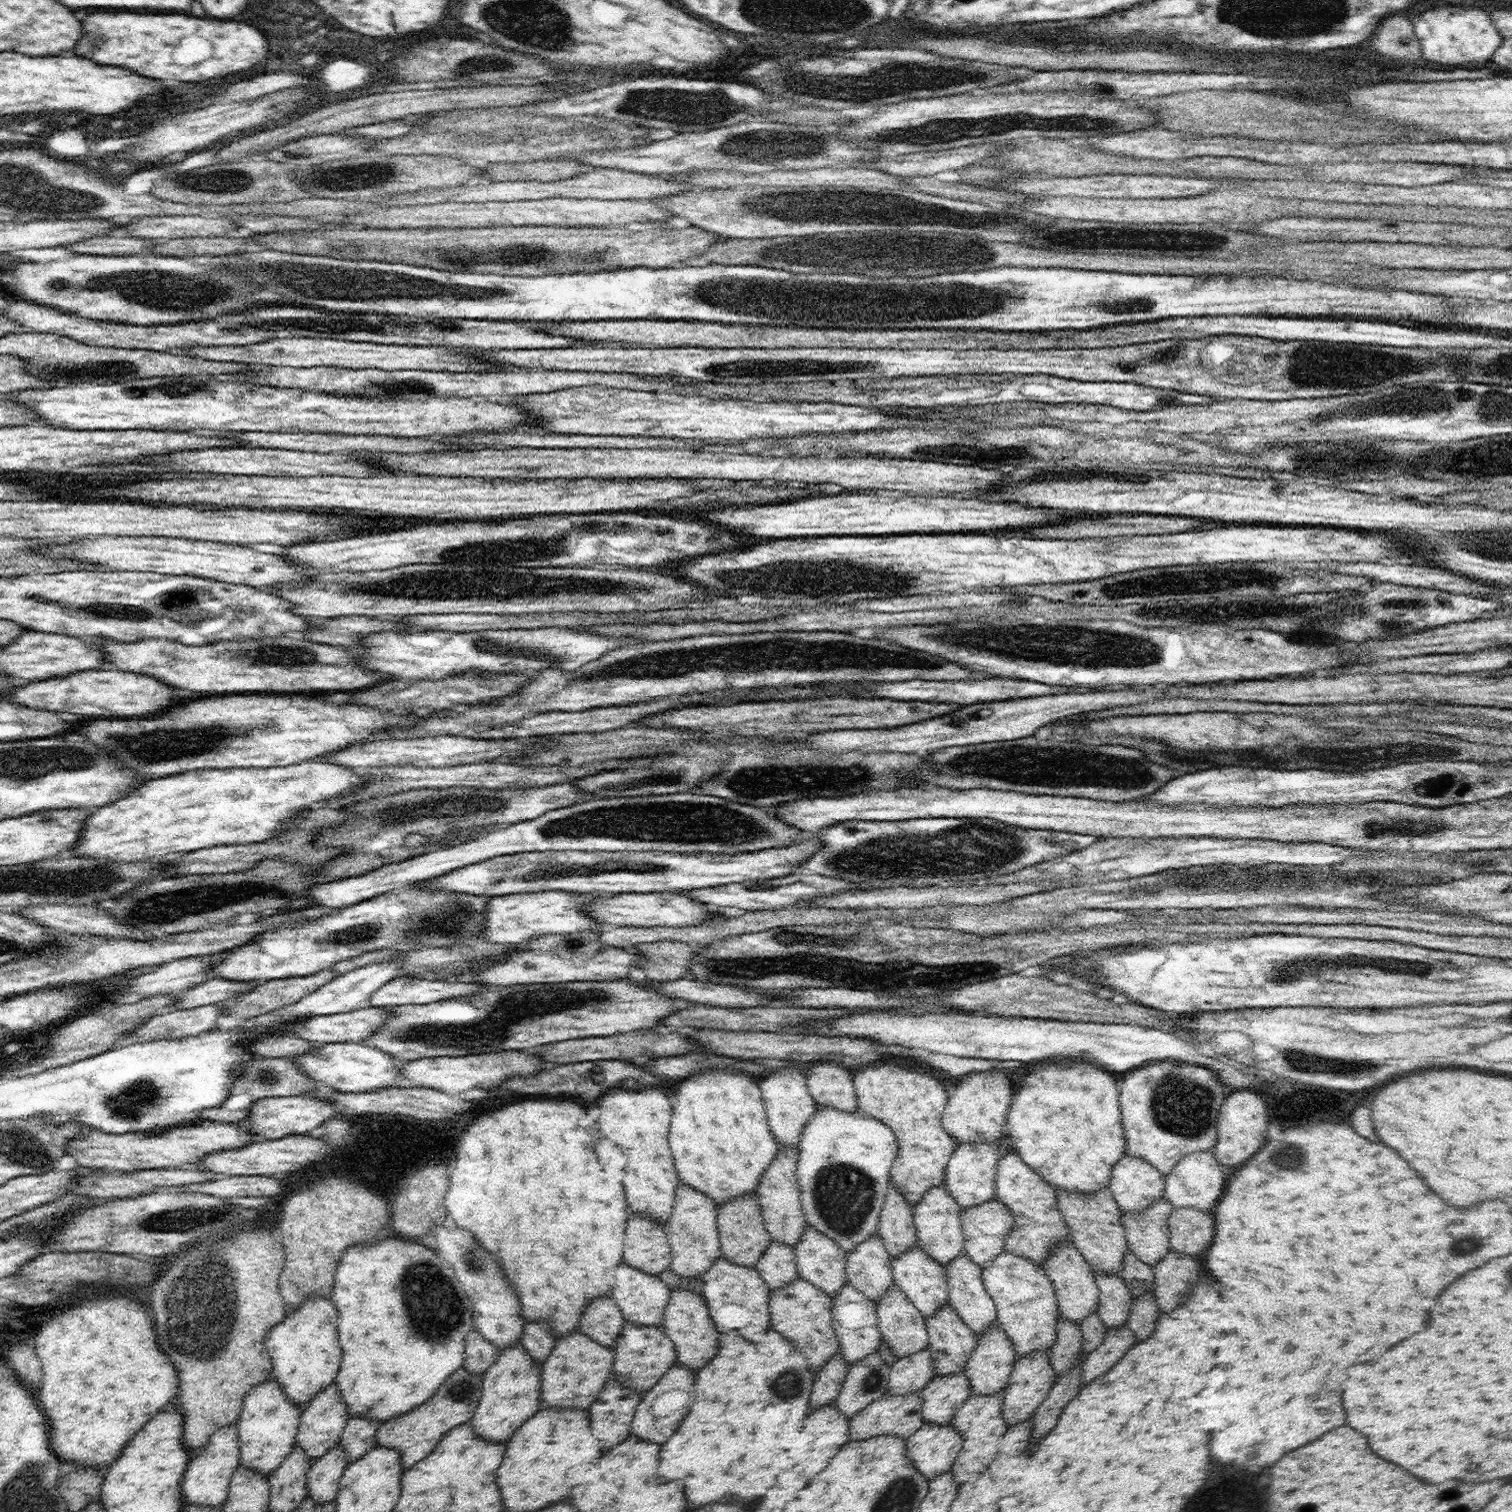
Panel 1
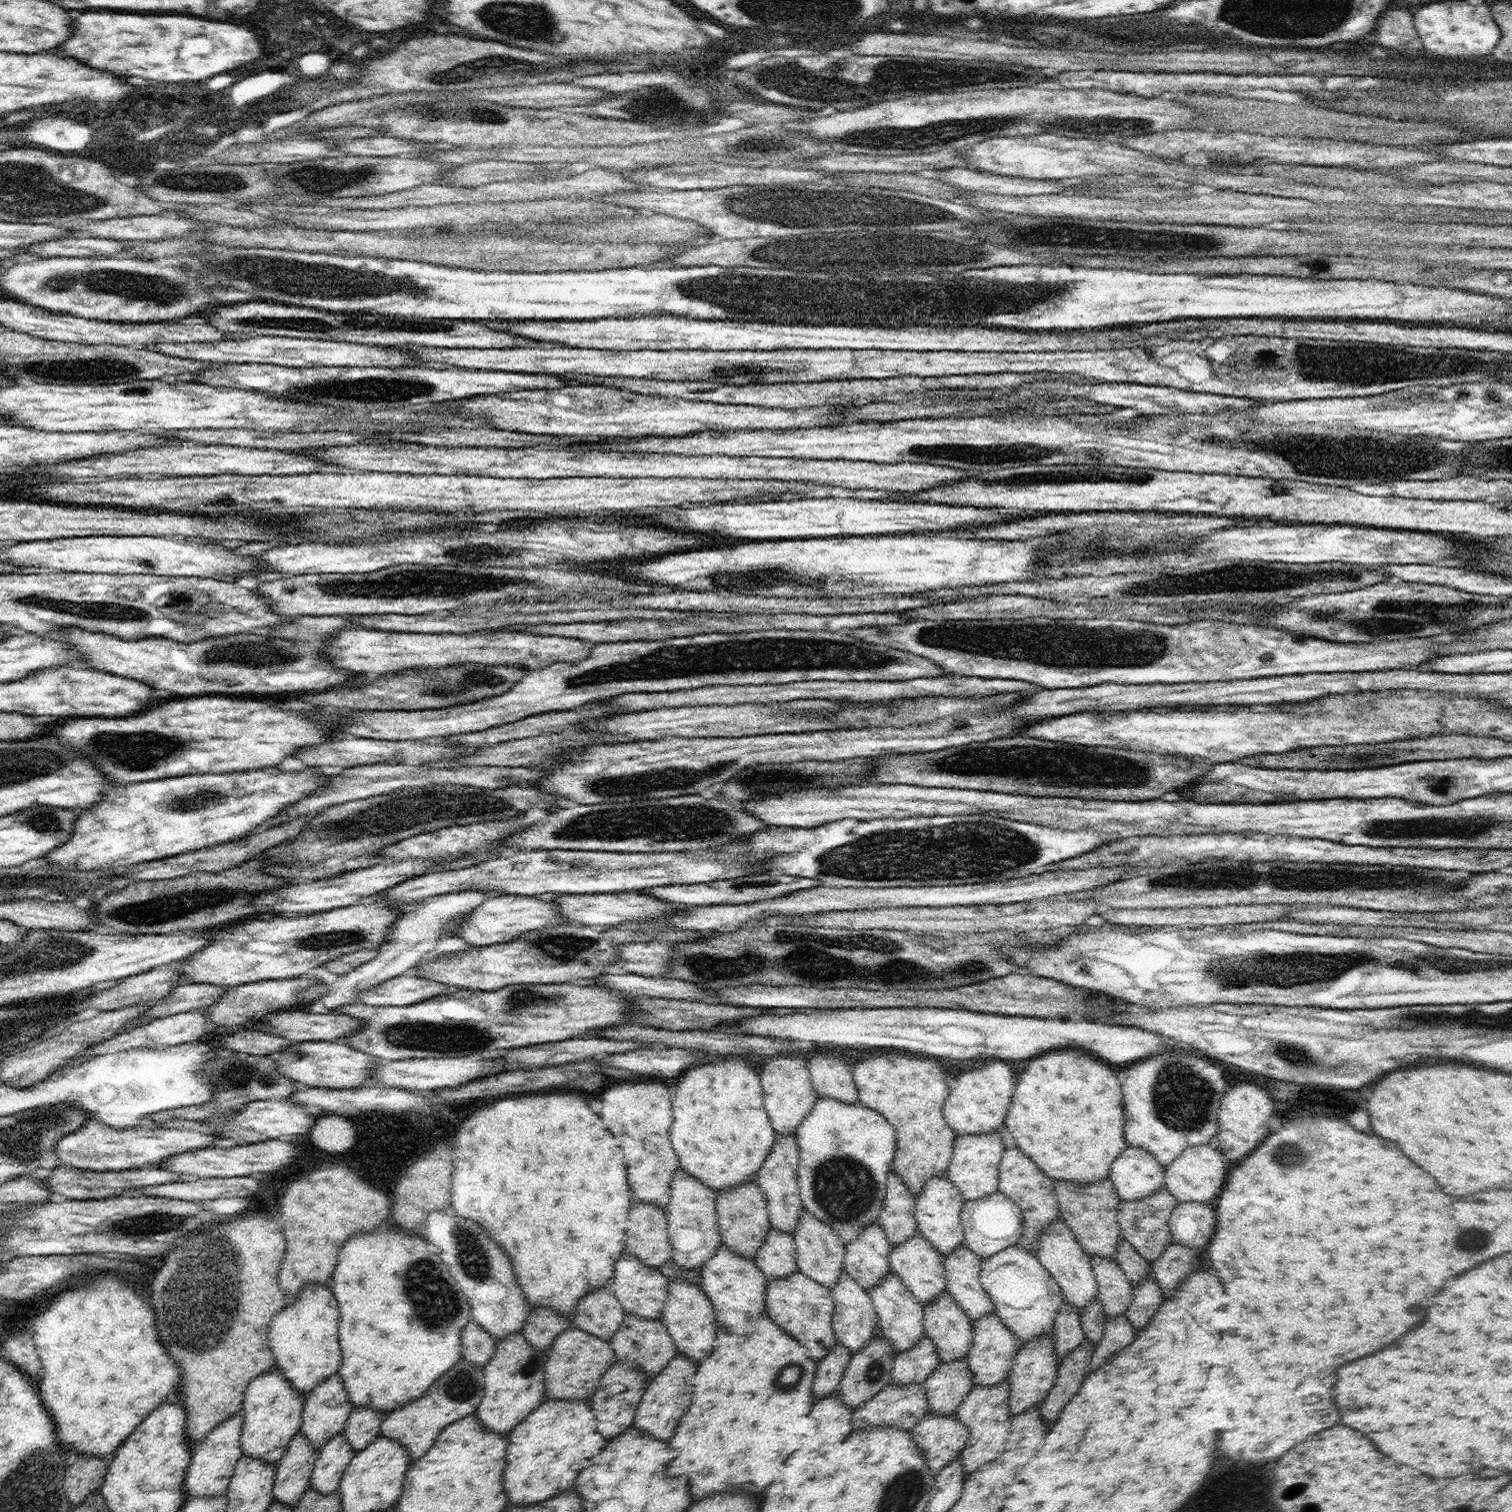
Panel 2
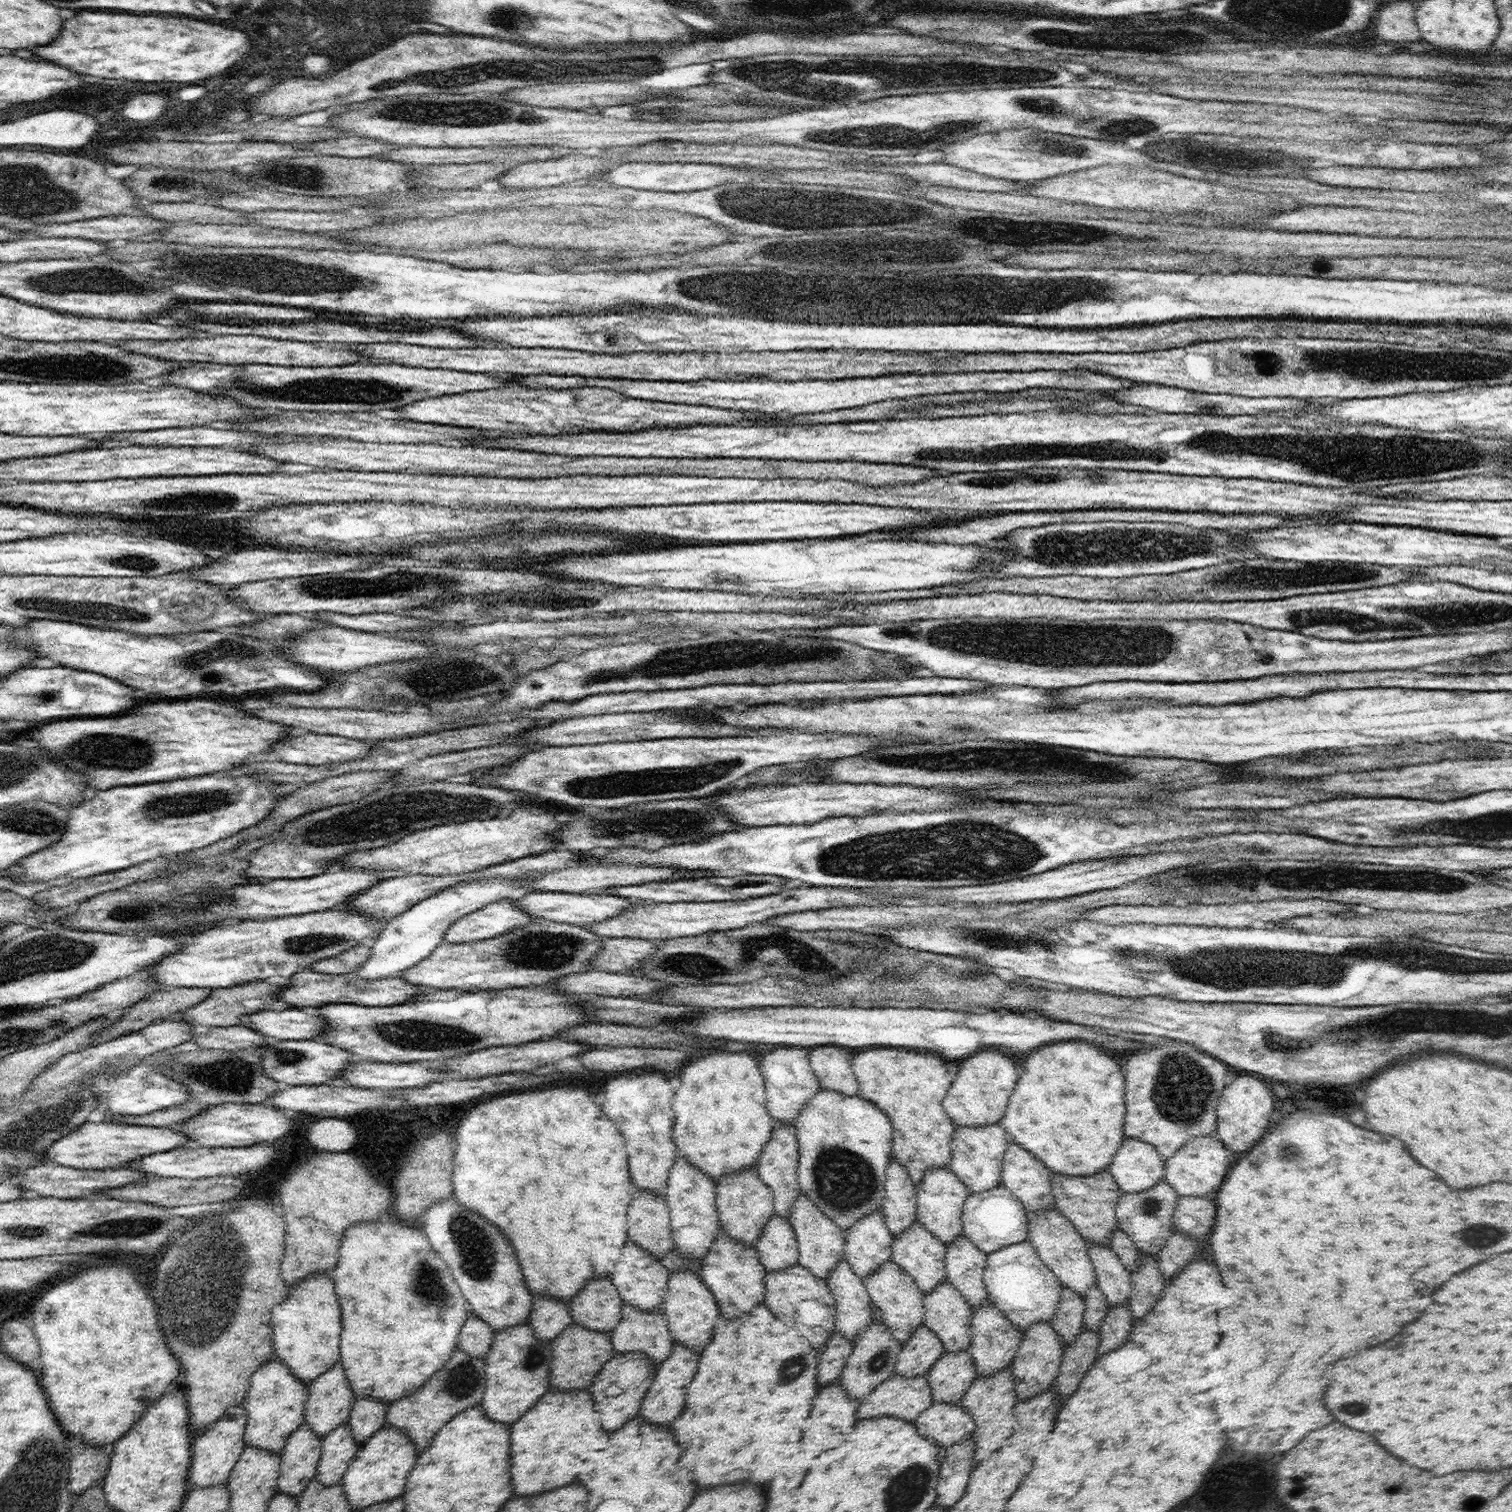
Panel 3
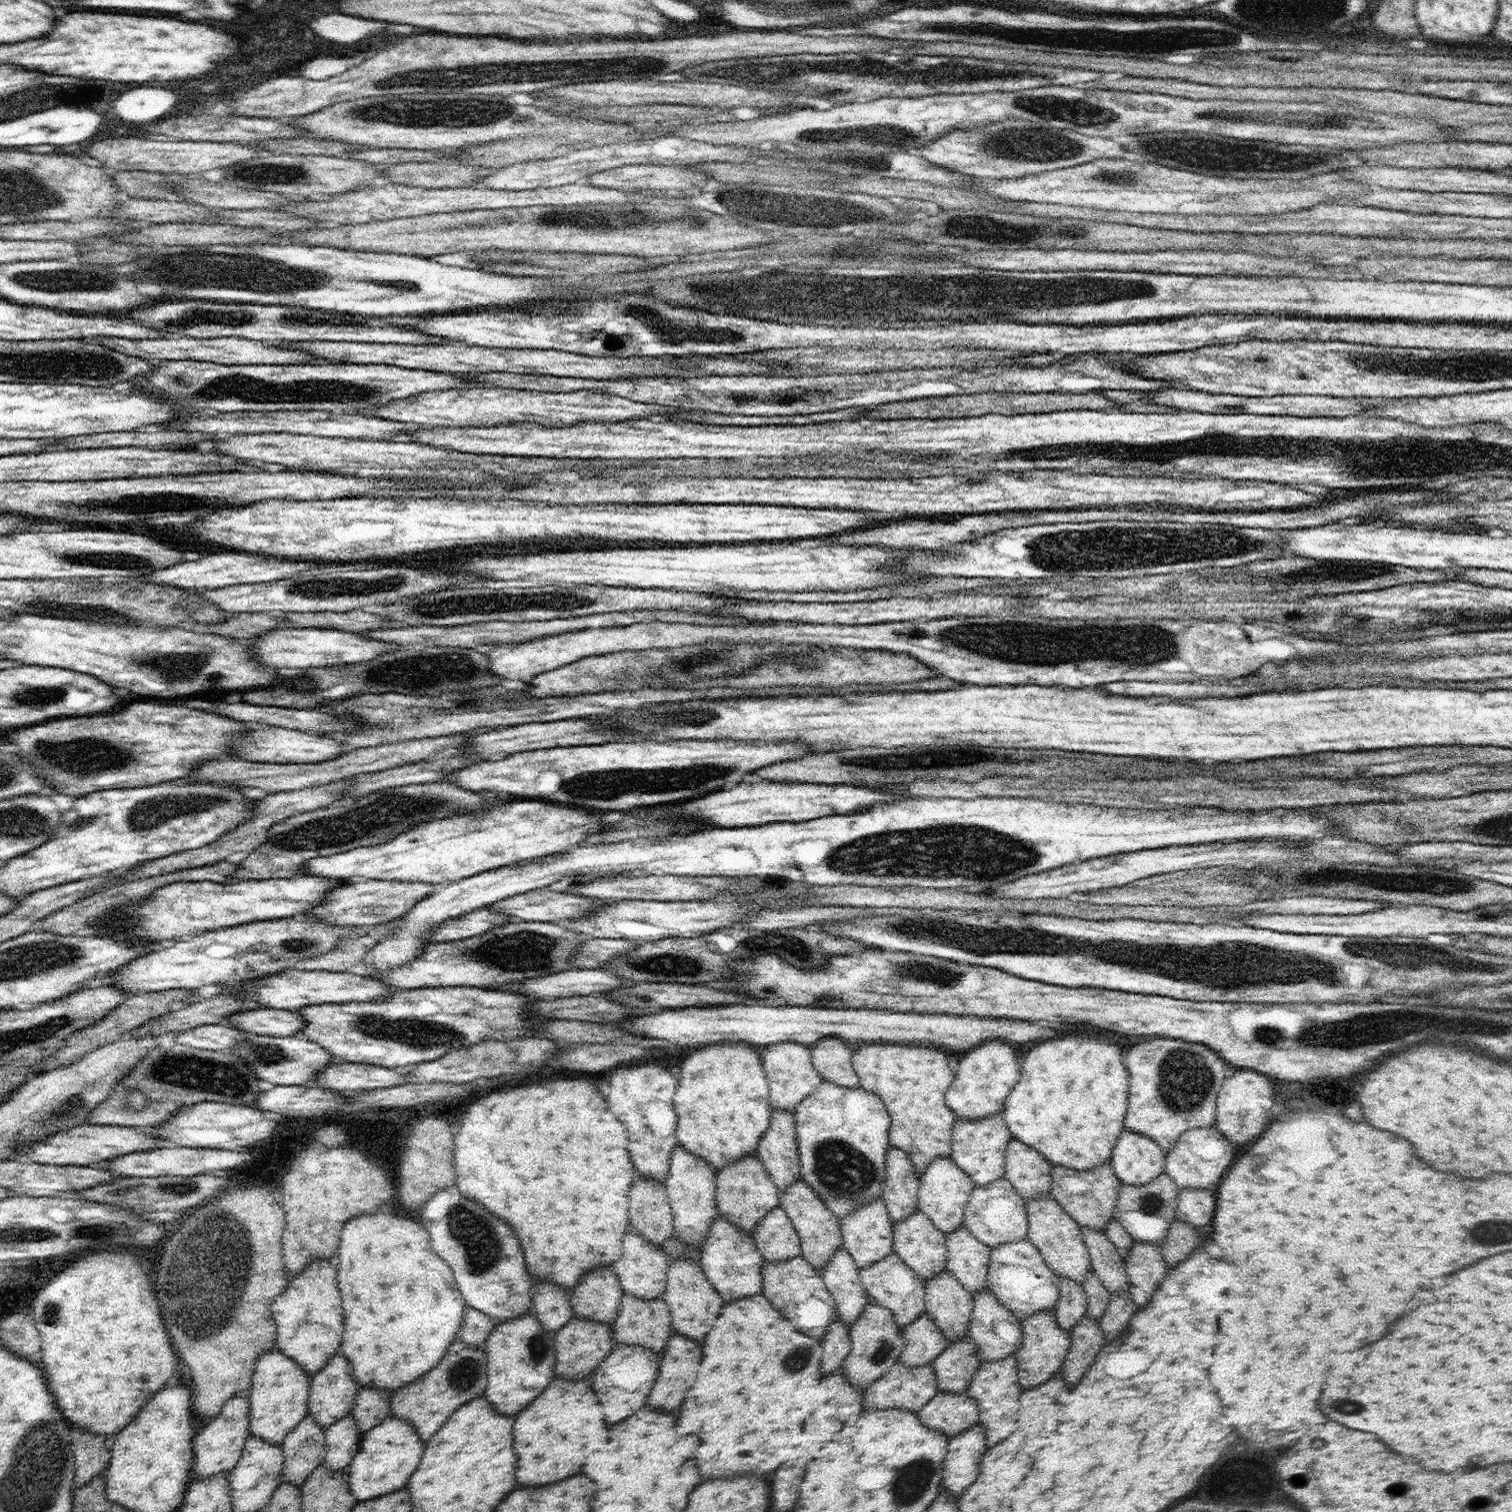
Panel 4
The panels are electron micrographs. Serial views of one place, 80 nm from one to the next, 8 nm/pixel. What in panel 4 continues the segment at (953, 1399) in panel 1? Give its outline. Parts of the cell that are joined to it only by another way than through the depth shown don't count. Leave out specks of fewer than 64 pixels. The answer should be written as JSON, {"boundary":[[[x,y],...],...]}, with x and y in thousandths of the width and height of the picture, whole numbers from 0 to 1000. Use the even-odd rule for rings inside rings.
{"boundary":[[[638,883],[628,890],[616,901],[621,920],[637,921],[649,903],[645,886]]]}

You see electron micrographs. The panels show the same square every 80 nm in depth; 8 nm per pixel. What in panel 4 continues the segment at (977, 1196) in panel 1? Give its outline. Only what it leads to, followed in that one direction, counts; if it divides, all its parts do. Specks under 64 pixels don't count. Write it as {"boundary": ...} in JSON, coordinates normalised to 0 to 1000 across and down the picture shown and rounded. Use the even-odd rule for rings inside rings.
{"boundary":[[[663,736],[655,739],[648,739],[648,741],[633,740],[629,750],[629,765],[643,778],[645,786],[648,786],[648,784],[656,783],[665,776],[665,762],[670,753]]]}

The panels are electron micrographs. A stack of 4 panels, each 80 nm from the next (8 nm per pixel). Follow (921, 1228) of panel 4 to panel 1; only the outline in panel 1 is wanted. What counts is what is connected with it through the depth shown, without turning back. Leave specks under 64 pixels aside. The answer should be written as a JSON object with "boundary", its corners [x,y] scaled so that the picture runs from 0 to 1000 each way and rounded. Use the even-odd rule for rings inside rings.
{"boundary":[[[607,823],[590,832],[589,838],[591,849],[598,854],[598,856],[606,864],[612,873],[628,861],[626,839],[617,833],[612,827],[610,827],[610,825]]]}

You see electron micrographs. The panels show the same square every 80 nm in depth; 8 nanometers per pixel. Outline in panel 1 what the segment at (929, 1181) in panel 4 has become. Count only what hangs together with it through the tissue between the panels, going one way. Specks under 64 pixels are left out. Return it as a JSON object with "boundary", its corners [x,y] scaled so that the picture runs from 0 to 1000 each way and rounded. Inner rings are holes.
{"boundary":[[[624,784],[615,786],[604,798],[604,808],[606,813],[606,823],[617,833],[626,839],[635,829],[638,828],[638,815],[636,809],[636,798],[628,790]]]}

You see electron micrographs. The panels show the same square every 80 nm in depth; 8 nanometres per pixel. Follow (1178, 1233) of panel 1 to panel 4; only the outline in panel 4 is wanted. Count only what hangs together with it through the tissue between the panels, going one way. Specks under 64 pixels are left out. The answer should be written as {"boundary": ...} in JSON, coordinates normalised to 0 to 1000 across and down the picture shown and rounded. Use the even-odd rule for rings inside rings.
{"boundary":[[[780,786],[778,804],[781,808],[786,808],[792,813],[799,811],[803,806],[804,791],[798,786]]]}

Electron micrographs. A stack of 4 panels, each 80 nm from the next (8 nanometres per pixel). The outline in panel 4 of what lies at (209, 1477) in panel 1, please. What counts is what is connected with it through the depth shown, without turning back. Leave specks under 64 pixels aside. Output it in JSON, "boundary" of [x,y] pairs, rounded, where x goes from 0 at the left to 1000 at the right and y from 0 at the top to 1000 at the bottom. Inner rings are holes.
{"boundary":[[[164,920],[155,923],[148,928],[144,937],[135,944],[128,952],[128,968],[127,978],[136,978],[147,973],[153,973],[159,965],[165,947]]]}

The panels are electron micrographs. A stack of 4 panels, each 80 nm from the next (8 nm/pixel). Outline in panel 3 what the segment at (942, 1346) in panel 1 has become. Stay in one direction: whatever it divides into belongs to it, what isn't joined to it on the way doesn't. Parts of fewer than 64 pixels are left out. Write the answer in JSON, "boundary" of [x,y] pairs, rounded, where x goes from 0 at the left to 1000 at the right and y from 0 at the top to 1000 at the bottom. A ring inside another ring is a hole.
{"boundary":[[[624,847],[613,854],[611,864],[610,876],[622,884],[624,895],[640,892],[644,865],[630,849]]]}

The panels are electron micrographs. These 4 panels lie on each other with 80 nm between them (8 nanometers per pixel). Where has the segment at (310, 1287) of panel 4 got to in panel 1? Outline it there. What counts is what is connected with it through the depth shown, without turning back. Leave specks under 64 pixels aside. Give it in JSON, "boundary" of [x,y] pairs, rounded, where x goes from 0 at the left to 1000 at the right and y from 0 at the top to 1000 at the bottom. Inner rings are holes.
{"boundary":[[[205,857],[198,866],[192,867],[180,881],[177,881],[175,889],[180,899],[180,911],[185,915],[188,923],[199,931],[208,925],[213,919],[220,915],[225,905],[226,893],[222,882],[224,868],[221,862],[214,857]]]}

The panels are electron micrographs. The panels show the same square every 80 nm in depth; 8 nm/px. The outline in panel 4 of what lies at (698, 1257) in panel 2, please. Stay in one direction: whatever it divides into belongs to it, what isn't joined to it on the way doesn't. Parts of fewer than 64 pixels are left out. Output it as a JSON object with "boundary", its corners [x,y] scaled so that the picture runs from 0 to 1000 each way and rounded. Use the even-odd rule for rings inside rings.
{"boundary":[[[451,757],[447,758],[444,761],[440,784],[441,794],[445,800],[446,818],[448,818],[451,821],[464,825],[470,810],[475,805],[473,794],[474,774],[463,765],[459,765],[455,761],[452,761]]]}

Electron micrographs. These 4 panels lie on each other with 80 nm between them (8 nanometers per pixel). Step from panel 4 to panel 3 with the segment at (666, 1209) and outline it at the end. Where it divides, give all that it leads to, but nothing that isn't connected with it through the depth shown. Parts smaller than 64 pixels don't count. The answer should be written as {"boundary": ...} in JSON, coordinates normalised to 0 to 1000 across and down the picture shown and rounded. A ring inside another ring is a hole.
{"boundary":[[[421,788],[415,799],[417,820],[423,823],[429,829],[438,832],[446,824],[443,809],[442,798],[440,792],[433,788]]]}

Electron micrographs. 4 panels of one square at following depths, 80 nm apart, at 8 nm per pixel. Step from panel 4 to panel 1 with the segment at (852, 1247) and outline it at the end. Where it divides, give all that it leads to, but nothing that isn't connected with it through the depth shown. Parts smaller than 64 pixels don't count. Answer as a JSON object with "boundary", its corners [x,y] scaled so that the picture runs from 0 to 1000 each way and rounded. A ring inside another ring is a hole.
{"boundary":[[[579,815],[569,822],[560,831],[559,843],[560,847],[571,854],[578,862],[591,849],[590,832]]]}

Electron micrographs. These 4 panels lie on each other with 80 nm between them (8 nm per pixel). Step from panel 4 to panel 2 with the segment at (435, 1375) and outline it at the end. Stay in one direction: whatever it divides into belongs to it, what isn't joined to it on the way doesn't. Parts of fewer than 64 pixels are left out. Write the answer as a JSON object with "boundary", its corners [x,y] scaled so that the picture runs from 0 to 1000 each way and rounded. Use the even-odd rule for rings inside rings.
{"boundary":[[[307,898],[303,899],[277,925],[257,933],[253,941],[251,949],[265,953],[270,958],[272,967],[279,964],[286,958],[294,944],[315,934],[320,922],[320,913],[319,904]]]}

